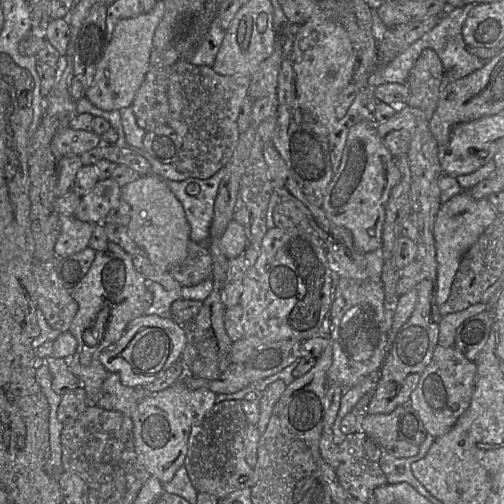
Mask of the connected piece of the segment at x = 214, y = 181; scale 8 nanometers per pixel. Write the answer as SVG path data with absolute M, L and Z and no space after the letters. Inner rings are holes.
M225 166L206 180L191 177L182 182L166 180L170 190L183 205L187 222L190 225L190 240L205 244L206 247L210 237L215 200L220 183L226 174L227 168ZM191 184L200 186L200 192L197 196L190 196L187 193L187 187Z

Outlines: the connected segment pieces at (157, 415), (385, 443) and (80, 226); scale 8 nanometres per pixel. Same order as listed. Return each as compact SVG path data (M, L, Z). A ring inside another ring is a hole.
M177 381L169 388L153 393L138 403L134 422L134 450L138 461L157 477L162 484L172 480L183 466L191 430L199 424L216 404L217 394L206 389L189 389L183 381Z
M404 405L389 414L365 413L359 419L359 430L369 435L381 448L388 449L399 439L399 421Z
M60 214L59 220L60 234L54 247L56 257L67 257L88 247L94 224L81 221L74 215Z

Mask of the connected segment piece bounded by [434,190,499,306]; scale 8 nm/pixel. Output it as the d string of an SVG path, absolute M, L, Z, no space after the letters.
M463 190L442 204L434 225L437 258L436 303L438 306L448 300L462 258L483 232L495 221L498 214L488 198L475 199L469 190Z

